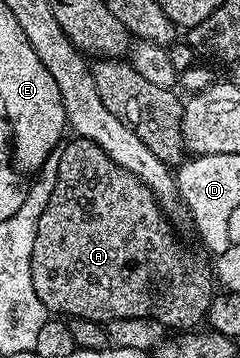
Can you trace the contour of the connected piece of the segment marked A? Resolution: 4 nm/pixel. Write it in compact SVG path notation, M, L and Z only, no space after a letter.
M77 136L71 139L60 150L60 154L70 161L67 166L62 164L58 167L54 192L60 197L48 200L48 208L44 208L44 221L36 228L36 244L32 248L32 256L36 259L36 296L42 298L51 315L62 316L66 310L67 319L83 318L108 323L125 318L141 318L145 314L147 318L160 320L160 324L174 332L189 326L201 327L204 322L203 304L209 304L216 293L216 282L211 271L193 262L178 247L162 215L163 207L135 174L120 168L120 164L110 159L108 152L104 152L104 148L92 140Z

